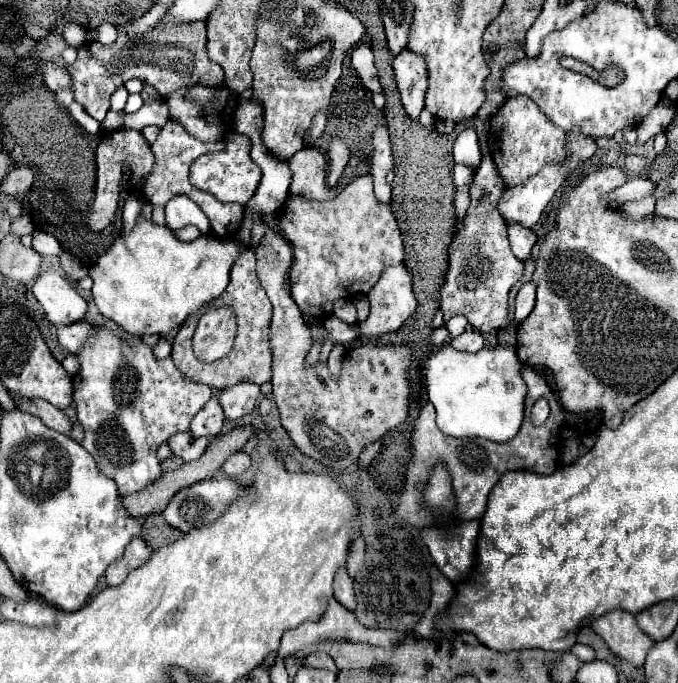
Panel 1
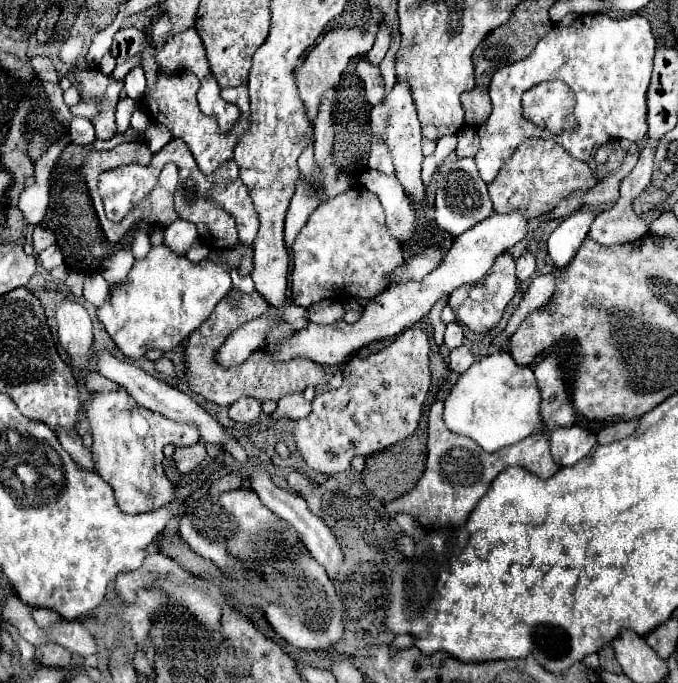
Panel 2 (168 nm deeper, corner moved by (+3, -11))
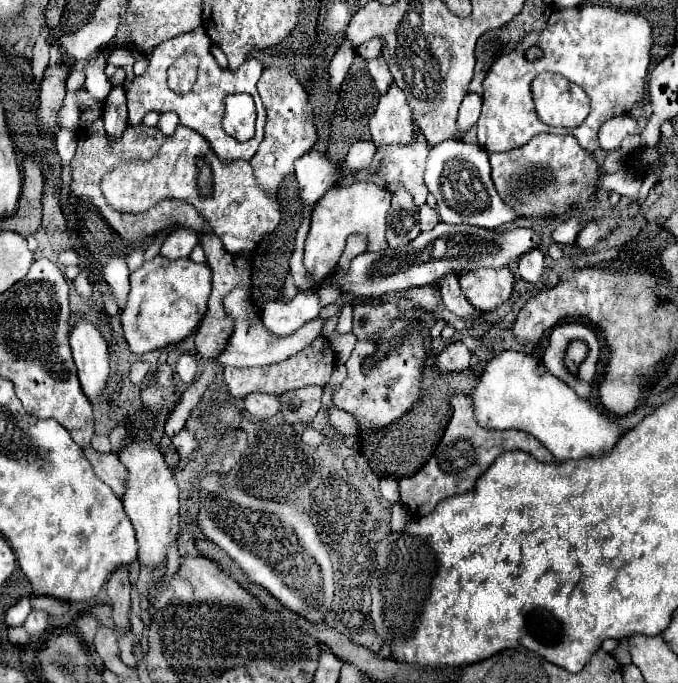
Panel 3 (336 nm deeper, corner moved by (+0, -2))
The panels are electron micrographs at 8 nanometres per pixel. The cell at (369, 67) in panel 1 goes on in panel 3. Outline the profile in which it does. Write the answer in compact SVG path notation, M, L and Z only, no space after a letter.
M379 56L375 60L369 60L367 62L367 68L369 68L369 74L371 74L371 78L373 78L379 94L385 94L389 90L391 82L393 82L393 76L391 76L387 64L385 64L385 58Z

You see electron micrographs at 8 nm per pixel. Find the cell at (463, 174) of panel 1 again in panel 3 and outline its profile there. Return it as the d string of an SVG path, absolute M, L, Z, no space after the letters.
M445 140L429 150L425 186L437 198L437 212L447 224L473 224L481 228L499 228L517 218L511 206L503 204L493 180L489 154L475 144L461 140Z

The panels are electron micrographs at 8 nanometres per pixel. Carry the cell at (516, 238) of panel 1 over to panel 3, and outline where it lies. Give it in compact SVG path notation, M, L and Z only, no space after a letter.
M539 248L531 250L523 260L519 260L519 276L525 282L539 282L545 274L545 256Z

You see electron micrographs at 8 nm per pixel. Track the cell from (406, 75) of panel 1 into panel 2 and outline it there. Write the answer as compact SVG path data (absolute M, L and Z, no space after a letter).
M398 81L394 85L394 91L390 93L390 97L372 107L370 111L370 125L372 131L378 133L382 137L382 141L388 145L388 149L392 151L392 159L394 159L394 167L396 167L396 177L402 183L402 187L406 189L406 193L412 195L412 199L416 201L424 201L424 185L420 179L420 167L422 167L422 151L420 151L420 123L416 117L416 105L412 99L412 91L410 85L406 81Z

